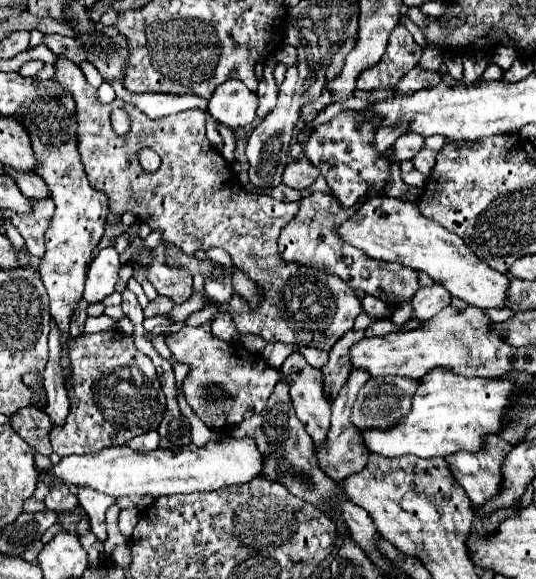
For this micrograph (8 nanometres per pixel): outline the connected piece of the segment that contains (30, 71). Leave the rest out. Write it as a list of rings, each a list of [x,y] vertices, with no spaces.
[[[31,60],[31,62],[23,64],[23,66],[17,70],[17,74],[21,74],[21,76],[29,78],[29,76],[35,76],[41,68],[43,68],[43,62],[41,62],[41,60]]]

